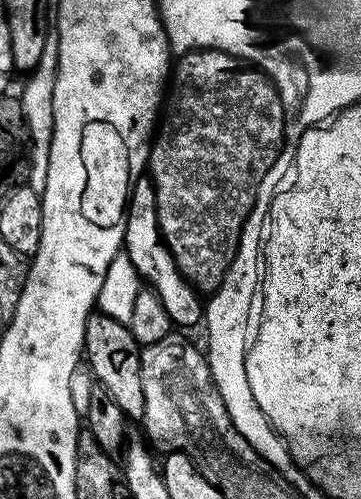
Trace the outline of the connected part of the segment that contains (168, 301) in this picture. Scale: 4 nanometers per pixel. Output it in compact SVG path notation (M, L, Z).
M137 176L128 194L128 212L124 219L123 252L128 254L130 263L136 269L136 276L147 288L162 299L162 307L170 315L173 326L196 325L202 321L202 297L180 273L172 253L164 246L164 236L158 227L156 210L156 192L152 186L151 176Z

